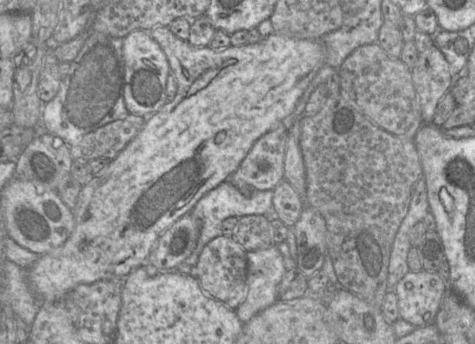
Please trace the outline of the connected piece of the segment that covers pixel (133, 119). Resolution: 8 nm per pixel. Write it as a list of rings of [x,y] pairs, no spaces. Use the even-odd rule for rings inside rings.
[[[129,113],[124,119],[110,122],[85,134],[78,144],[69,147],[72,159],[113,160],[140,131],[146,118]]]

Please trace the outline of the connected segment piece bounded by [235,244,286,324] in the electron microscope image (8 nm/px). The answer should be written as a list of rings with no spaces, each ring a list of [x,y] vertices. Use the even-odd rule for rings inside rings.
[[[276,244],[247,252],[247,267],[247,297],[235,310],[242,324],[278,301],[278,286],[286,272]]]

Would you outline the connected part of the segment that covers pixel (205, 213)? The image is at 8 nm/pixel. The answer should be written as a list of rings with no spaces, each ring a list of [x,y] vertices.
[[[229,180],[220,183],[217,187],[208,191],[195,204],[190,212],[198,219],[201,225],[199,239],[196,248],[192,254],[184,261],[192,267],[195,267],[198,258],[208,242],[222,234],[222,222],[231,216],[242,217],[246,215],[266,215],[273,216],[272,199],[273,190],[257,190],[252,197],[244,197],[239,189]]]

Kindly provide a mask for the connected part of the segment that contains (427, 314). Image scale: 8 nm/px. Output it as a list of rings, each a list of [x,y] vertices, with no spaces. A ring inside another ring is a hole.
[[[423,269],[417,272],[409,271],[393,289],[397,296],[399,318],[412,324],[415,328],[434,325],[447,287],[448,284],[437,272],[429,272]],[[407,282],[412,284],[411,289],[406,288]]]

